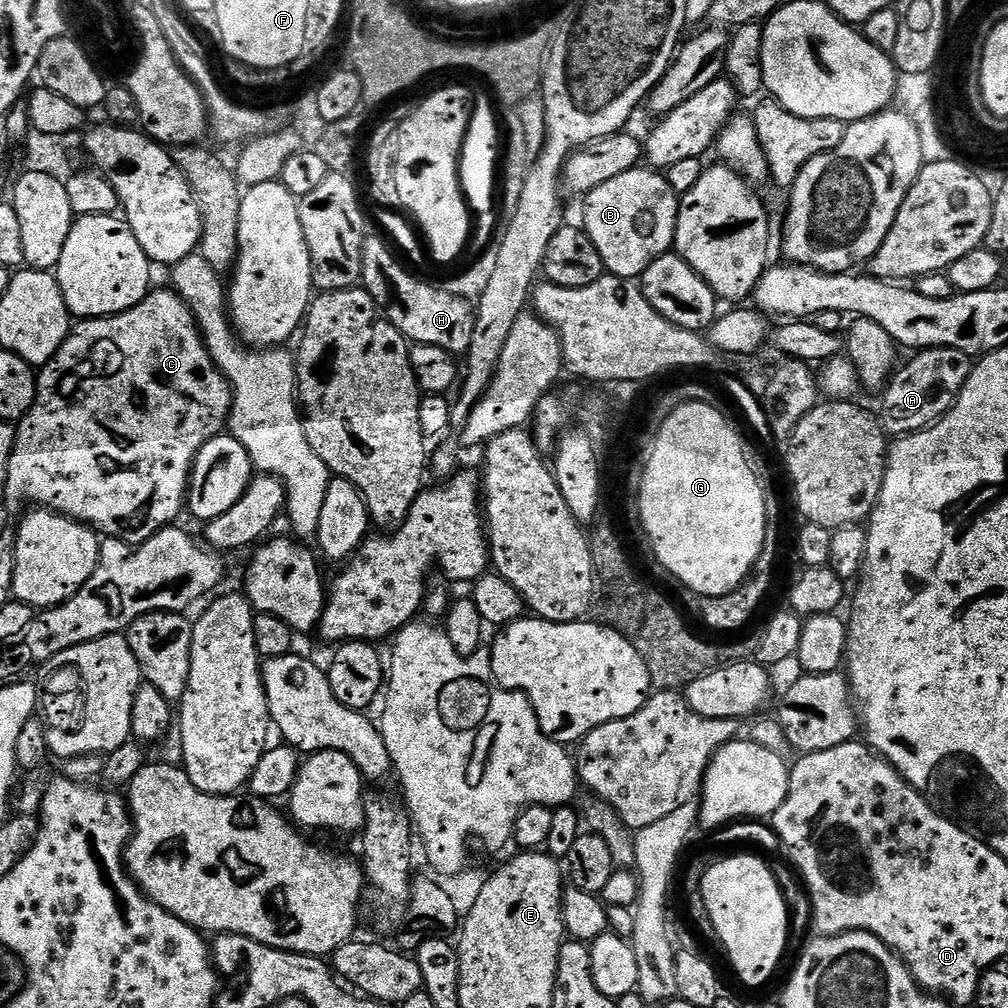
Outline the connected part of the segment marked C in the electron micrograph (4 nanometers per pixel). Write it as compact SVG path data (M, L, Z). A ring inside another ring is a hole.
M149 291L147 298L138 302L138 306L116 316L81 319L77 323L80 325L77 328L75 325L69 331L64 345L56 351L54 358L39 369L34 406L30 406L23 420L19 421L14 450L10 454L6 498L3 501L10 511L23 513L29 506L50 508L79 524L87 524L89 528L96 529L101 537L121 540L133 546L146 542L154 534L179 521L176 519L179 518L180 511L183 513L186 508L192 466L196 463L198 450L202 450L202 446L206 446L210 438L225 431L228 413L232 411L232 387L228 385L228 379L221 374L219 366L212 360L204 345L200 327L188 309L187 302L177 292L156 291Z

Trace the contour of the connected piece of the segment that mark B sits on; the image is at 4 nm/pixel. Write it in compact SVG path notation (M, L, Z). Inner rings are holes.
M637 166L626 170L626 174L618 174L618 178L610 178L610 182L602 182L588 195L583 197L584 233L594 242L598 254L602 254L605 269L611 275L621 276L623 280L636 280L643 277L648 267L660 256L669 255L676 242L676 223L680 213L680 202L676 192L670 186L667 175L647 166Z

